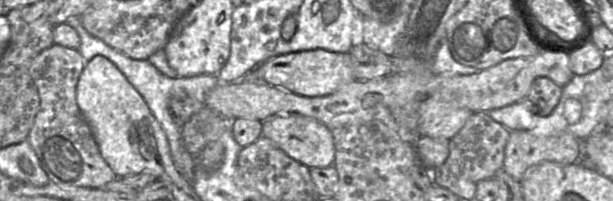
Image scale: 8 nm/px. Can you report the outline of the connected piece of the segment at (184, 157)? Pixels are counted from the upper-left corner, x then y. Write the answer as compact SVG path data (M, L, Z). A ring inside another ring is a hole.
M70 16L64 23L75 29L79 35L80 46L77 51L83 58L84 66L95 56L103 56L107 58L118 68L126 80L142 96L151 113L159 122L167 136L171 158L176 169L192 184L193 173L195 170L195 158L184 147L181 138L181 129L174 123L170 115L168 102L172 97L191 98L191 100L196 100L197 102L204 102L207 93L218 84L216 75L199 75L188 78L178 77L175 70L169 66L164 50L155 52L147 60L133 60L111 48L102 40L89 34L82 26L80 17Z

